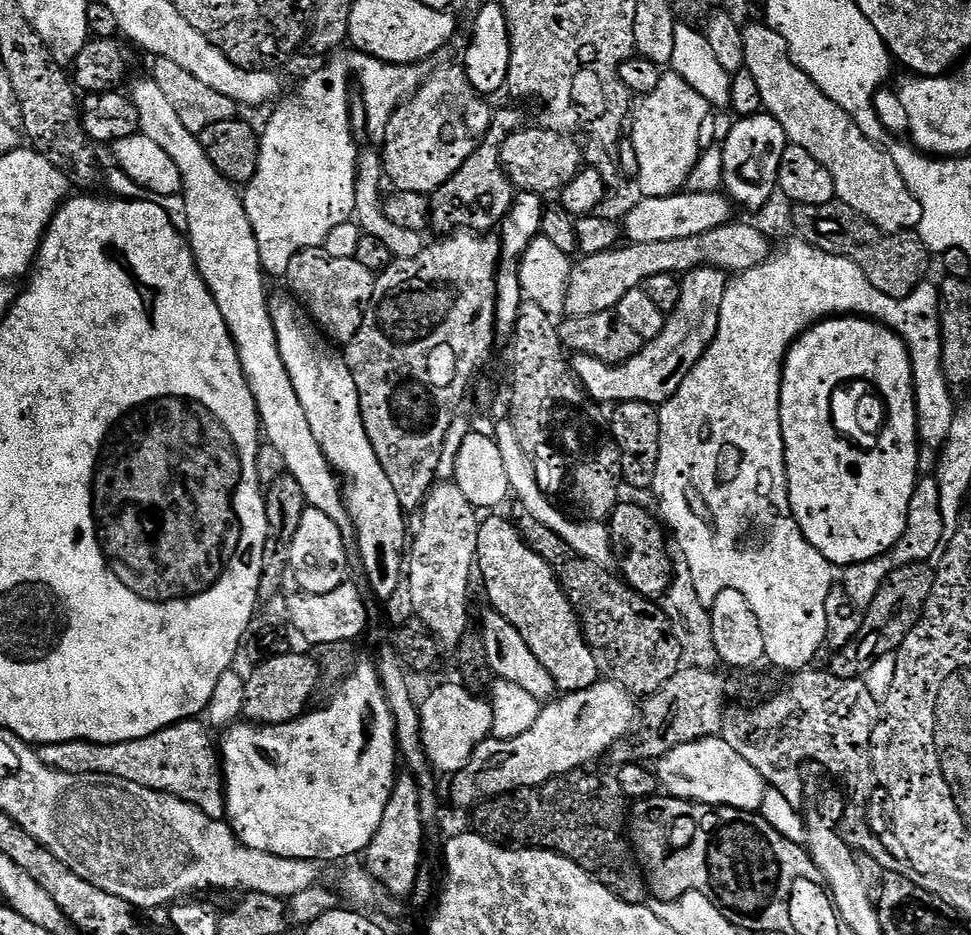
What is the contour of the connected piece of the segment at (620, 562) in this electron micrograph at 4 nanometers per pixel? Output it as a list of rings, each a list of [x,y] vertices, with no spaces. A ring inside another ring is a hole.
[[[620,502],[606,524],[619,575],[628,587],[653,602],[664,597],[672,581],[672,556],[664,541],[666,532],[661,521],[657,517],[656,520],[642,505]]]

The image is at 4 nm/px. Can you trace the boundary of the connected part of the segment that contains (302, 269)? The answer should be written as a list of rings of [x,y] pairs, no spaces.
[[[307,248],[290,262],[286,283],[325,337],[337,345],[347,346],[362,326],[368,299],[372,297],[374,274],[355,258],[330,258],[323,255],[319,248]]]

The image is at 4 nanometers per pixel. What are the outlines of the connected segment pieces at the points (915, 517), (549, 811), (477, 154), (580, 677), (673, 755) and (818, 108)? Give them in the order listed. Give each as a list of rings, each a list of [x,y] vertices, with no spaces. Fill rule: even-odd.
[[[935,478],[921,479],[910,498],[908,521],[902,538],[886,554],[882,554],[870,562],[847,565],[843,569],[844,580],[842,580],[842,586],[846,590],[846,594],[850,594],[850,599],[854,602],[854,606],[867,610],[874,602],[878,590],[882,590],[886,578],[890,578],[890,574],[894,574],[894,570],[898,570],[902,566],[923,564],[931,561],[931,556],[934,555],[933,557],[935,557],[941,551],[945,540],[944,523],[942,522],[942,502],[940,501],[938,482]]]
[[[592,770],[567,772],[565,776],[555,776],[550,782],[515,788],[491,800],[483,800],[471,809],[471,827],[476,835],[486,838],[491,844],[519,846],[522,848],[544,848],[574,861],[582,870],[590,873],[595,880],[602,882],[615,896],[631,905],[642,905],[649,901],[650,893],[644,880],[643,871],[633,856],[626,829],[628,826],[628,799],[618,786],[615,775],[603,776]]]
[[[496,108],[492,114],[492,125],[488,128],[488,132],[482,138],[482,142],[477,148],[474,150],[474,154],[470,154],[470,158],[466,158],[466,162],[462,162],[462,166],[458,169],[453,176],[444,183],[444,185],[439,188],[438,191],[431,193],[430,196],[430,228],[431,231],[436,231],[440,233],[436,234],[451,234],[454,232],[459,232],[461,230],[466,232],[475,232],[477,234],[488,234],[493,230],[499,229],[501,220],[507,214],[508,211],[511,210],[512,201],[514,197],[514,189],[512,187],[512,183],[508,181],[507,176],[505,176],[504,171],[502,170],[502,166],[500,165],[500,151],[502,150],[502,142],[506,142],[506,138],[510,134],[514,134],[520,128],[525,127],[526,120],[524,120],[524,116],[519,112],[516,108]]]
[[[488,514],[481,519],[478,530],[478,550],[476,551],[475,567],[478,576],[484,579],[484,592],[488,595],[490,608],[502,615],[508,623],[517,628],[534,657],[545,667],[547,674],[553,676],[557,689],[561,693],[581,692],[598,683],[602,677],[598,670],[598,662],[590,650],[580,627],[580,619],[576,617],[574,606],[568,601],[560,577],[553,565],[547,564],[521,536],[519,527],[512,524],[504,516]]]
[[[722,736],[698,739],[683,743],[661,756],[656,764],[661,787],[671,799],[742,809],[744,812],[759,811],[764,802],[768,784],[750,762],[731,749]]]
[[[752,22],[749,25],[743,29],[744,68],[754,76],[763,111],[774,117],[778,126],[782,126],[789,144],[802,146],[802,150],[806,150],[813,158],[818,158],[818,162],[822,162],[822,166],[830,170],[830,178],[834,178],[836,200],[850,206],[850,210],[858,210],[858,214],[862,214],[862,218],[878,226],[880,232],[891,234],[919,229],[922,222],[922,206],[908,189],[908,183],[902,178],[891,155],[885,149],[883,152],[877,141],[866,138],[866,134],[858,130],[854,118],[850,118],[850,114],[846,114],[846,110],[842,110],[838,102],[830,102],[830,98],[826,98],[826,94],[822,94],[822,90],[814,86],[811,78],[788,55],[786,38],[782,38],[782,34],[778,34],[764,22]]]

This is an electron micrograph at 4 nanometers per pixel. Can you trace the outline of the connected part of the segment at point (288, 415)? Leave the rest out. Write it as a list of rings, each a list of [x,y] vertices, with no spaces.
[[[145,78],[134,81],[130,99],[140,119],[139,131],[150,138],[150,142],[162,146],[162,150],[174,158],[174,166],[178,166],[180,171],[182,195],[189,219],[186,239],[192,246],[196,269],[206,282],[228,332],[236,343],[240,365],[260,415],[263,439],[282,453],[282,459],[286,461],[284,471],[302,488],[305,505],[322,510],[322,514],[326,514],[326,518],[338,526],[345,541],[355,541],[356,529],[344,508],[334,473],[310,430],[310,422],[306,422],[298,394],[294,394],[294,382],[290,382],[290,374],[286,374],[286,362],[282,362],[282,354],[278,350],[274,322],[270,322],[269,293],[264,292],[266,273],[260,266],[258,244],[250,220],[246,218],[241,193],[232,181],[216,169],[214,162],[206,158],[206,150],[202,150],[199,135],[182,126],[182,118],[178,118],[178,112],[174,106],[170,106],[170,100],[166,94],[162,94],[162,88],[156,80]]]

